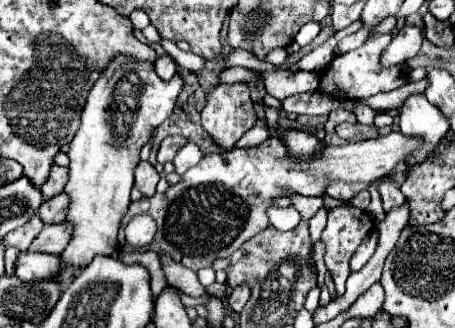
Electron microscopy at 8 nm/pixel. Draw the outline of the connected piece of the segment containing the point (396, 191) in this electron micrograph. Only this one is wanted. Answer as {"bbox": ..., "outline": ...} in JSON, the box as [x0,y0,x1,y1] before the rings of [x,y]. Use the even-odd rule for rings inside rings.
{"bbox":[378,179,406,211],"outline":[[[384,179],[378,185],[378,191],[380,191],[382,205],[384,205],[386,211],[390,211],[394,205],[402,205],[402,201],[406,201],[406,197],[400,191],[400,185],[396,181],[392,181],[392,179]]]}

